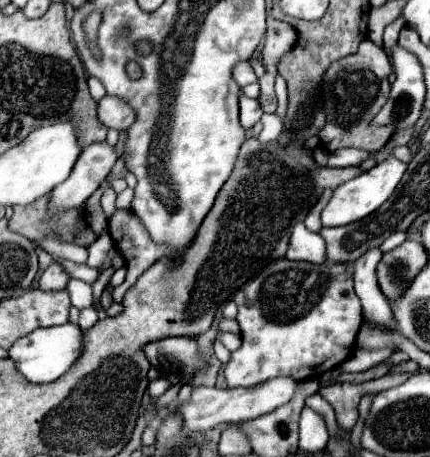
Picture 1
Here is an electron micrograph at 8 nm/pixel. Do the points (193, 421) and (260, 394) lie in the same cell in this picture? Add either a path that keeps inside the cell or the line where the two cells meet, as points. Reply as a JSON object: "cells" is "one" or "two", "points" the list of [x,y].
{"cells":"one","points":[[198,423]]}

